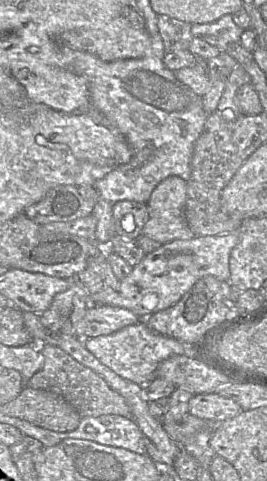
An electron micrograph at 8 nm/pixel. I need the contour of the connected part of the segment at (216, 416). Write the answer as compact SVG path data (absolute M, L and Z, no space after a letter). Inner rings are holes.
M216 393L196 394L189 401L189 413L211 424L234 418L242 411L235 401Z

